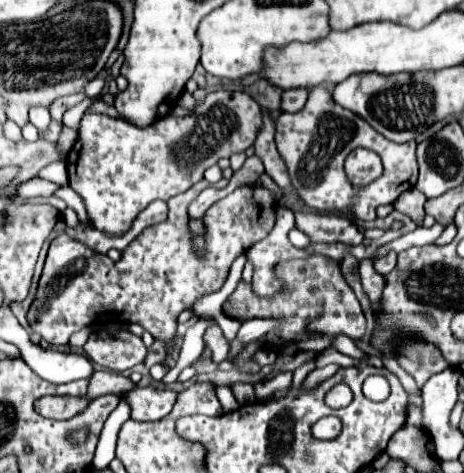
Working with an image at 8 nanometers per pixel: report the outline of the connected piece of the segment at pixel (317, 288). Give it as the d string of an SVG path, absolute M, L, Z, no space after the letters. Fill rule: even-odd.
M313 255L303 261L287 261L279 265L279 277L291 285L291 293L283 293L279 301L263 301L251 293L251 285L245 285L243 281L237 285L235 293L225 301L223 311L245 323L249 319L277 319L283 321L283 327L275 333L269 333L263 343L265 345L275 345L275 347L285 347L287 343L293 341L295 333L307 331L307 333L343 333L351 339L363 337L367 331L365 315L361 311L361 305L347 285L347 281L341 275L339 263L323 257L323 255Z

